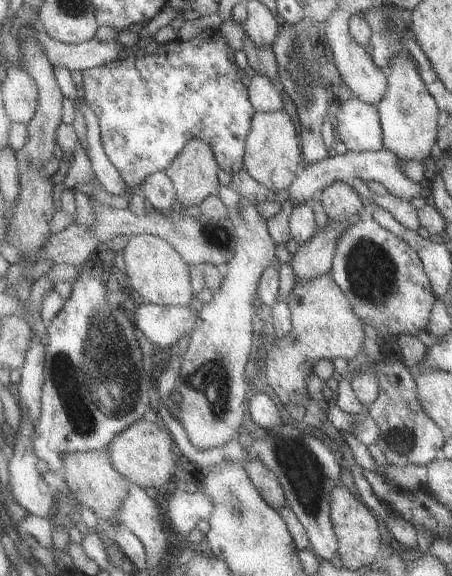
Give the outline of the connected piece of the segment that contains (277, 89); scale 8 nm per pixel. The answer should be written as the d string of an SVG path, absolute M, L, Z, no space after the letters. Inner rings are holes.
M256 73L251 79L250 86L247 88L249 93L250 103L256 112L275 112L283 108L283 101L281 100L281 82L272 82L268 76L262 76Z

